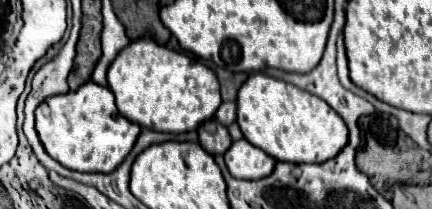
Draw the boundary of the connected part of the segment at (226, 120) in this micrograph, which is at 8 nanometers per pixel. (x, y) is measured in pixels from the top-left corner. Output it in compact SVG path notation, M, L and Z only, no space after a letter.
M222 102L216 110L216 120L224 126L230 126L236 120L236 102Z

